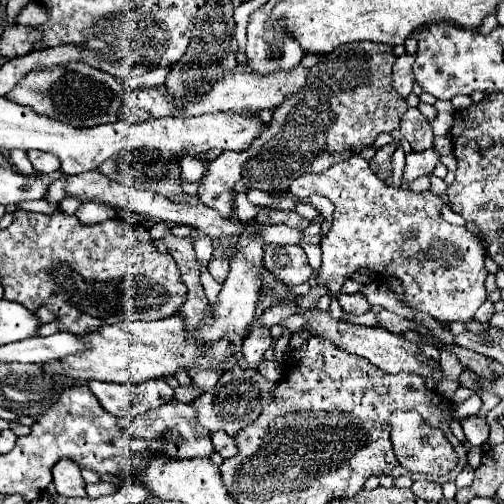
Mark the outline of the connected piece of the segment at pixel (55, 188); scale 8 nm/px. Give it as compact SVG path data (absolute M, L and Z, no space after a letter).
M54 180L54 184L49 186L46 200L54 205L58 205L65 197L66 180Z

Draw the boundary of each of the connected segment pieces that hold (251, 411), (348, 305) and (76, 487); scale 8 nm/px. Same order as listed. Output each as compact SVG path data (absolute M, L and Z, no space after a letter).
M236 366L234 370L224 372L220 376L218 384L210 392L198 396L190 406L196 410L196 422L198 422L198 426L202 426L202 428L206 428L210 432L224 430L226 434L236 436L238 430L242 430L244 426L248 426L250 422L254 422L260 416L262 404L266 400L270 400L272 388L274 388L274 384L268 382L256 370Z
M340 294L338 296L344 312L352 312L352 314L364 314L370 310L368 300L362 294Z
M62 458L62 462L54 464L52 470L56 492L64 496L86 496L84 480L80 476L80 466L70 462L70 458Z

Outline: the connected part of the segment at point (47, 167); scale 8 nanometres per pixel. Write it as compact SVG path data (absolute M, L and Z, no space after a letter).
M30 150L30 152L28 152L28 160L32 162L34 170L40 172L40 174L50 174L50 172L56 172L56 170L60 168L58 158L52 156L52 154L46 154L46 152Z

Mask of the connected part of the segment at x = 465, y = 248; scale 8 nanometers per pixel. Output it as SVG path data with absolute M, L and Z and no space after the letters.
M358 154L322 174L302 174L290 184L290 192L296 196L322 194L336 208L332 228L320 244L322 268L316 274L318 284L328 290L338 292L350 274L368 268L380 278L398 276L406 304L428 312L440 322L470 322L474 312L486 302L484 242L466 226L444 222L444 200L430 190L412 192L388 186Z

